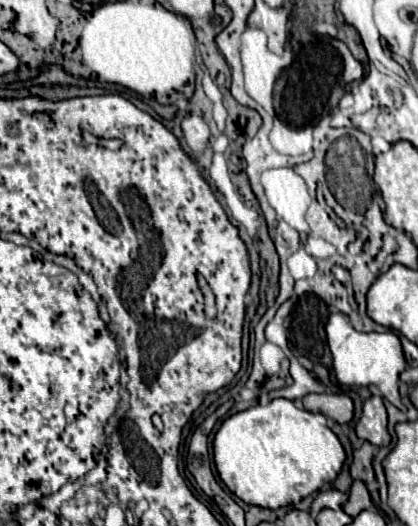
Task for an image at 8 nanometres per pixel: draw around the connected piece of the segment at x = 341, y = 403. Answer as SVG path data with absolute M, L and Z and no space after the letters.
M306 394L302 402L306 410L324 414L338 424L350 422L354 414L354 404L346 394Z

